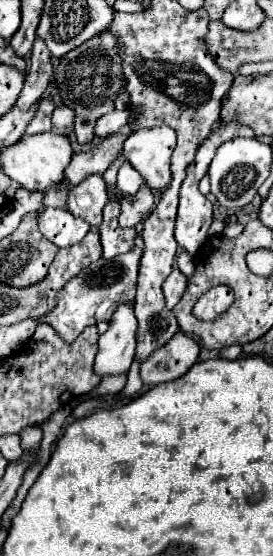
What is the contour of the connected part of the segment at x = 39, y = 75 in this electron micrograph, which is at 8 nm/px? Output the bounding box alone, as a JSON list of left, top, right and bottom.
[17,42,53,108]

